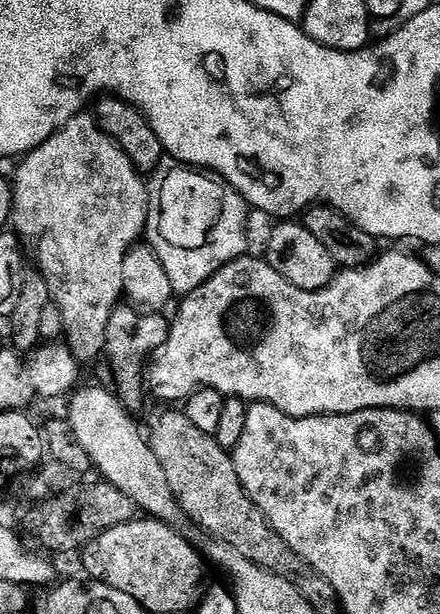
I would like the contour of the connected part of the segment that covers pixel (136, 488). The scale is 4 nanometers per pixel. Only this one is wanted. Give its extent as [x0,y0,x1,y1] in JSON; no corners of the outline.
[68,387,187,528]

